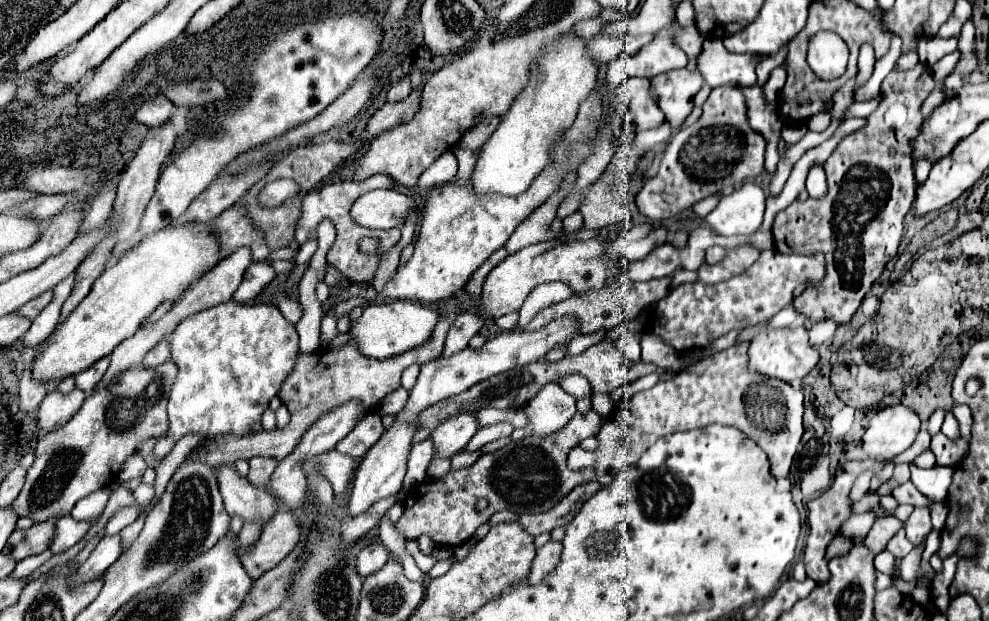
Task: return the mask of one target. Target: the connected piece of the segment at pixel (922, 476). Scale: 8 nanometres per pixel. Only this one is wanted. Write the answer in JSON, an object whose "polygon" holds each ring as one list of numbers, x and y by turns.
{"polygon":[[910,465,910,471,912,471,912,483,924,497,928,497,934,503,942,503,946,499,955,471,953,467,934,465,930,469,918,469]]}

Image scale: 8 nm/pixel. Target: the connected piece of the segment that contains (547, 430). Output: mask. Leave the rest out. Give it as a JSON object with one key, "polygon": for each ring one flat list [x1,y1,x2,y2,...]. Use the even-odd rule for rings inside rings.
{"polygon":[[546,383,538,395,524,407,530,419,532,435,550,435,560,431,576,413,576,399,558,383]]}

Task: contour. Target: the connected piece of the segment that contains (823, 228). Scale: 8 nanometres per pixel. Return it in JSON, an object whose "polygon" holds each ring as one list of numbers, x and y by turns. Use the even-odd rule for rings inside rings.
{"polygon":[[918,63,912,71,892,69,882,81,884,101,868,117,868,125,860,133,844,137,824,163,828,193,820,199,792,203,776,215,772,235,780,253,822,253,826,259,826,283,808,287,794,299,794,307,806,319,832,317,836,323,850,321,872,283,896,255,904,233,904,215,912,207,916,191,908,139,918,135,924,121,920,109,932,89,934,79,926,65],[898,101,906,105,908,121,900,129,890,129,884,125,884,113]]}

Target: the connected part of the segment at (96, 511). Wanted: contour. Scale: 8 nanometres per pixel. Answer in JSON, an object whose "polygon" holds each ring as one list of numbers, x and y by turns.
{"polygon":[[102,487,100,491,94,491,92,495,80,499,80,503,76,503,76,507,72,509,72,517,76,521,82,521,82,519,92,519,92,517,98,517,106,503,108,503,108,497,110,497,110,487]]}

